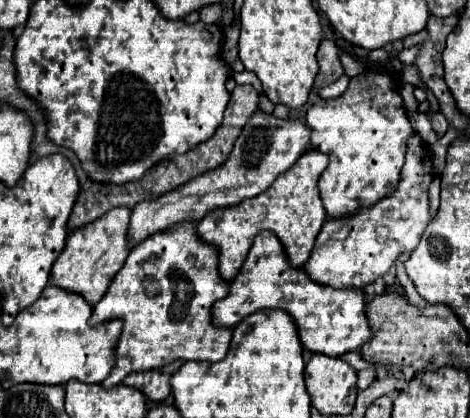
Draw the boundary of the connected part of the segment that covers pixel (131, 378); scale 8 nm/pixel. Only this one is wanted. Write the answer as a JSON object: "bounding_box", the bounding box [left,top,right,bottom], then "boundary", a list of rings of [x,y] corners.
{"bounding_box":[123,360,183,402],"boundary":[[[175,360],[173,364],[167,364],[167,366],[161,368],[161,370],[141,372],[141,374],[129,374],[129,376],[123,380],[123,384],[141,390],[141,392],[143,392],[149,400],[153,400],[153,402],[163,402],[163,400],[169,396],[169,392],[171,392],[169,378],[171,378],[173,372],[177,372],[177,368],[179,368],[181,364],[183,364],[181,360]]]}

